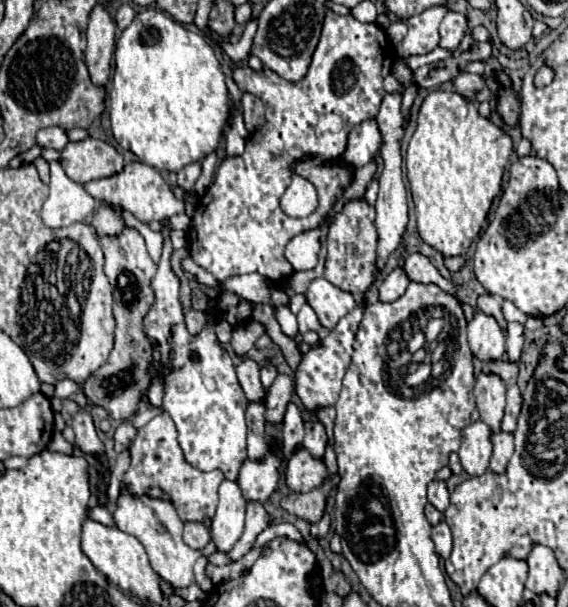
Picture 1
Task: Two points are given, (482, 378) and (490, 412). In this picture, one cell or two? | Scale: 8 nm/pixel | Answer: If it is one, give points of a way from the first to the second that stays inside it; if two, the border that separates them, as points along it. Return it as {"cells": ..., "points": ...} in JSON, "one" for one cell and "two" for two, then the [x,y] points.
{"cells":"one","points":[[488,395]]}

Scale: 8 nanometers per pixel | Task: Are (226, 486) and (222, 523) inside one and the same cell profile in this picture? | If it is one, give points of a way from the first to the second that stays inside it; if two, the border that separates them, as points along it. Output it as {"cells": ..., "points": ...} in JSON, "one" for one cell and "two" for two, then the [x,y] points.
{"cells":"one","points":[[223,504]]}

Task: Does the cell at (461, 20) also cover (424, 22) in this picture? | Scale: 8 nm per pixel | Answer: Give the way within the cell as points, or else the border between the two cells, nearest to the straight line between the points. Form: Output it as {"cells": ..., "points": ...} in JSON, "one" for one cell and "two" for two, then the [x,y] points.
{"cells":"two","points":[[438,46],[440,41],[439,27],[441,21],[443,21],[445,15],[450,11]]}

